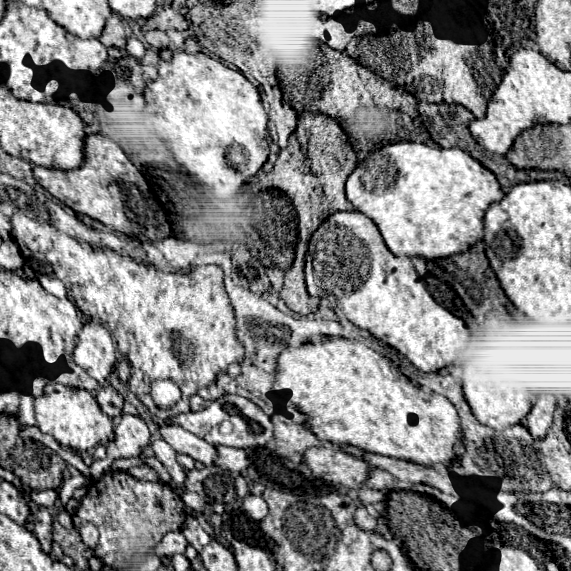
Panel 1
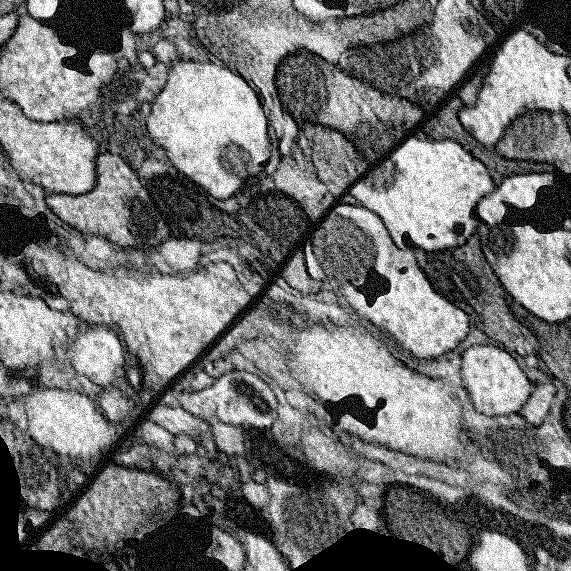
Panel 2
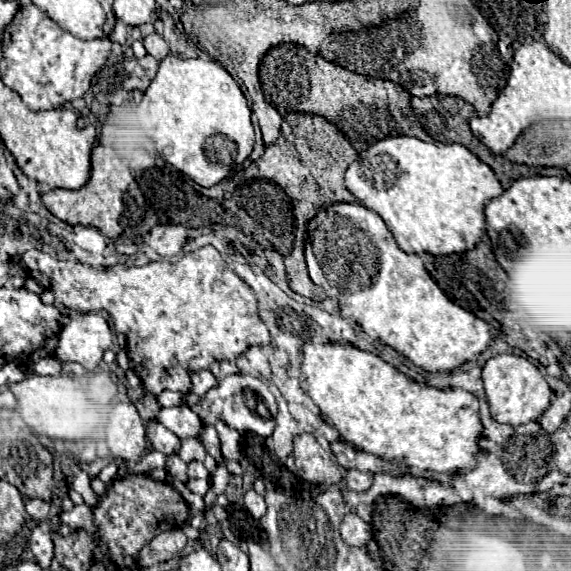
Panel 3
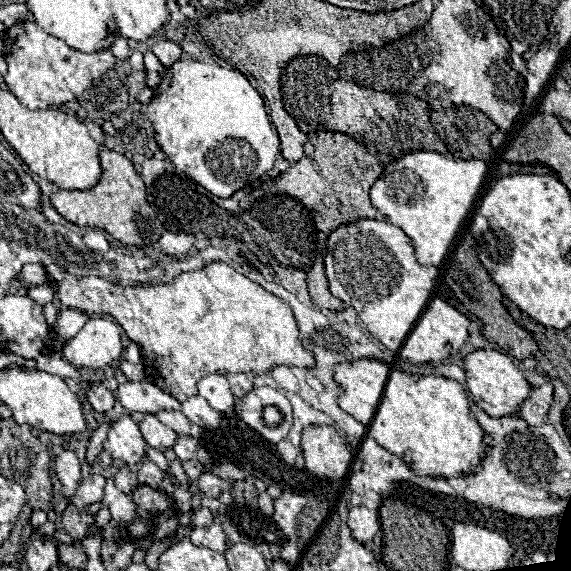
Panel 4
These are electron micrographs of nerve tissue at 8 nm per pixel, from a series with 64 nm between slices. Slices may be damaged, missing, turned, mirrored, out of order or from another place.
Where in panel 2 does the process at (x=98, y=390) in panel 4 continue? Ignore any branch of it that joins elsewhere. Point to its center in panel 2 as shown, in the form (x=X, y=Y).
(x=115, y=407)

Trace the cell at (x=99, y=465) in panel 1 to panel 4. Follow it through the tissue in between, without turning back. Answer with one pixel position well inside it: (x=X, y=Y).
(x=124, y=441)

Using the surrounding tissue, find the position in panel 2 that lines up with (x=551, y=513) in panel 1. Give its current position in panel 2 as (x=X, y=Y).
(x=539, y=498)

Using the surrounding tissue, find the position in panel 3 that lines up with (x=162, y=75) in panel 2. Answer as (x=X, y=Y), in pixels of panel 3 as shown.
(x=152, y=67)

